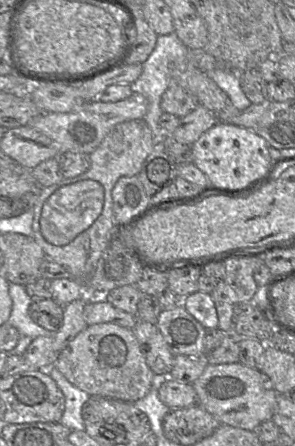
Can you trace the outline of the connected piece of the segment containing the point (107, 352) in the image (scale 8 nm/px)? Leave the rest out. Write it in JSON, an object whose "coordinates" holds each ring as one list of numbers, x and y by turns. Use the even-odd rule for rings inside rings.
{"coordinates":[[113,323,87,326,60,352,54,366,90,396,136,402,151,390,154,373,146,363,133,329]]}

